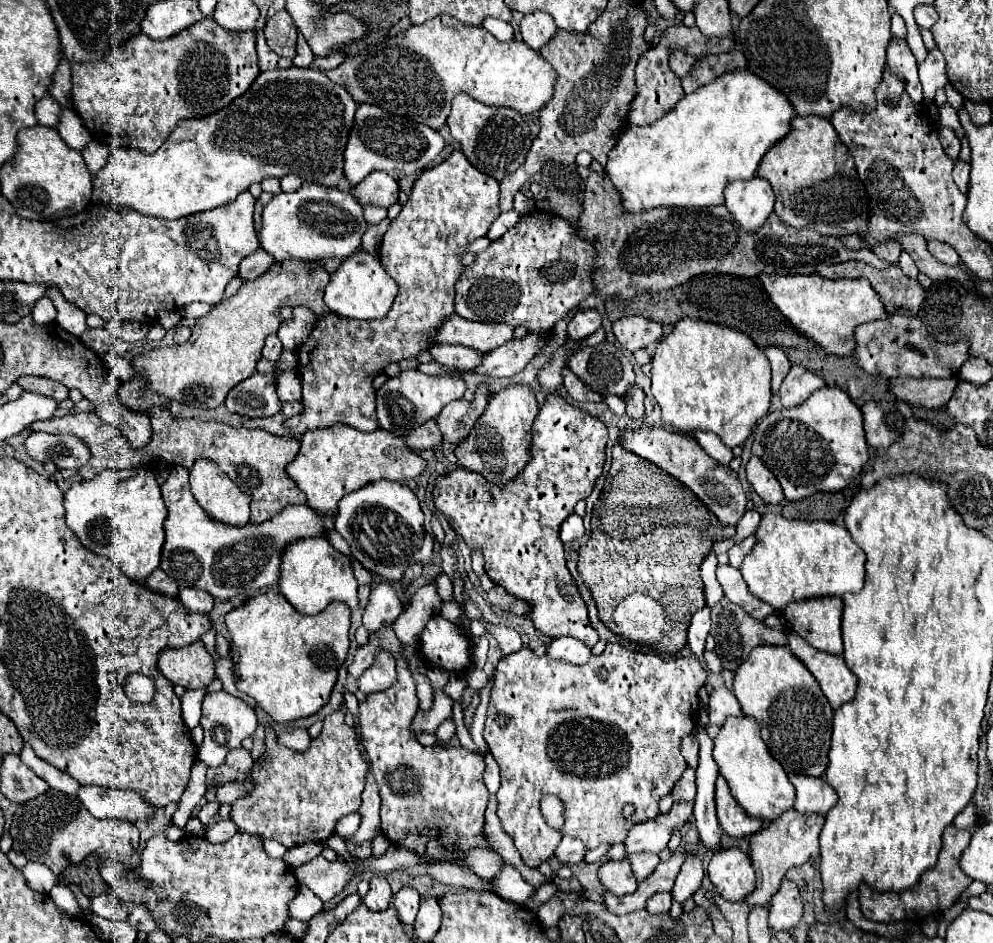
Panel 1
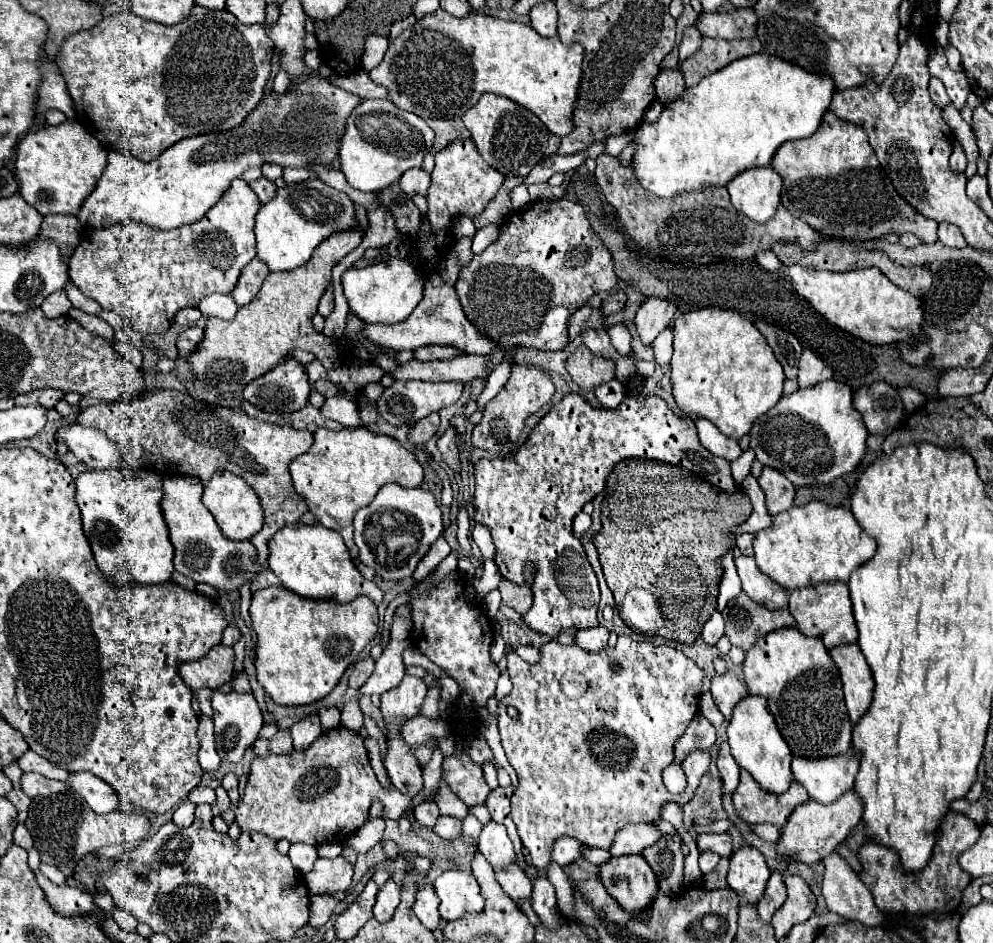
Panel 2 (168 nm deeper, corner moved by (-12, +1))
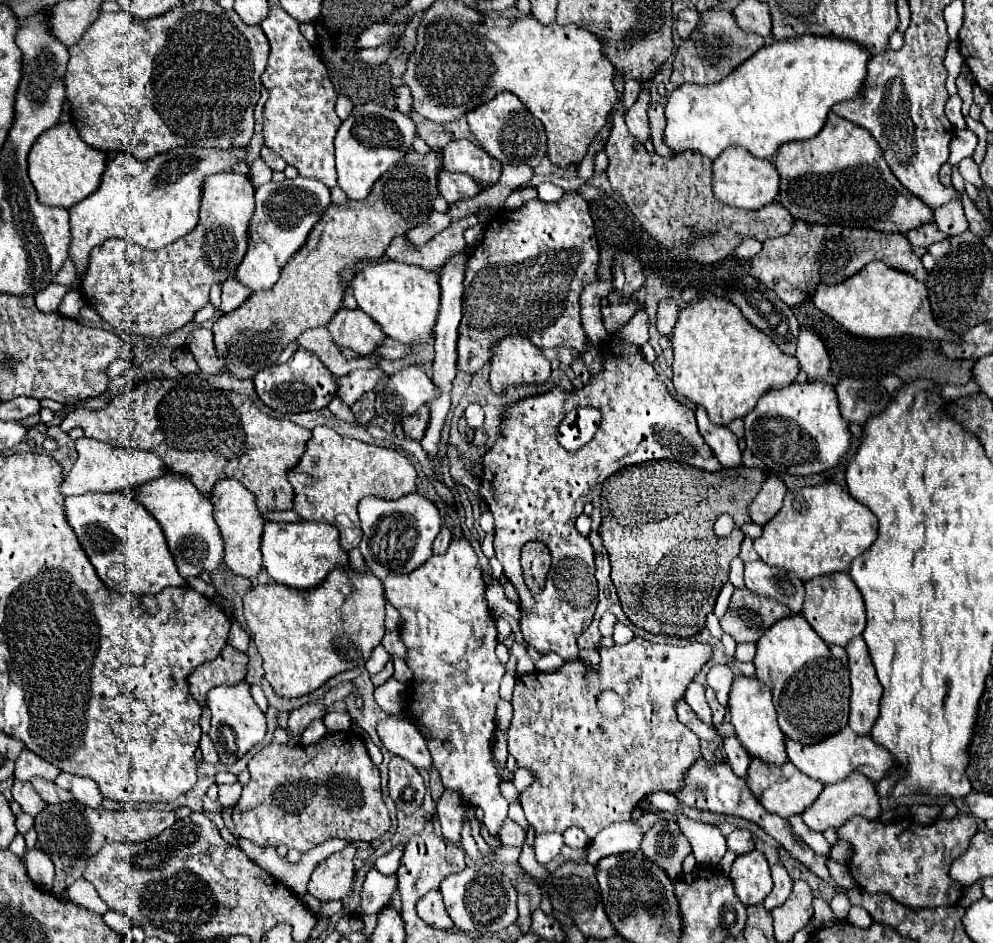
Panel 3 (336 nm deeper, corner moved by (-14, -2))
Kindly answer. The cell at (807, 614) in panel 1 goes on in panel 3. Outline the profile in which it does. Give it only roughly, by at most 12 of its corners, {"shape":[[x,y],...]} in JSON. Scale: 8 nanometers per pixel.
{"shape":[[848,573],[806,581],[800,613],[826,643],[864,633]]}

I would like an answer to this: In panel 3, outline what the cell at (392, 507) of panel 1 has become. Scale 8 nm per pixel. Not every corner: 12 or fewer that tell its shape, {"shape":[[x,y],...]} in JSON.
{"shape":[[364,497],[358,549],[378,579],[432,557],[438,507]]}

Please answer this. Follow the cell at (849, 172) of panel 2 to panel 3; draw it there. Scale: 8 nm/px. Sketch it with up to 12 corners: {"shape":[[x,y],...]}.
{"shape":[[834,113],[774,157],[816,225],[908,233],[934,213],[868,129]]}

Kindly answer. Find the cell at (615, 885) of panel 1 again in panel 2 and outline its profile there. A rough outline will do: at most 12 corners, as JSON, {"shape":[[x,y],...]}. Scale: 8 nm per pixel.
{"shape":[[640,854],[600,864],[608,894],[632,914],[658,892]]}

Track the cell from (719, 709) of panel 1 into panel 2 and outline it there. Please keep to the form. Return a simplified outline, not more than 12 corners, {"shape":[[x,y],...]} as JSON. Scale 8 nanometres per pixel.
{"shape":[[732,672],[716,674],[710,692],[730,720],[732,708],[744,698],[744,682]]}

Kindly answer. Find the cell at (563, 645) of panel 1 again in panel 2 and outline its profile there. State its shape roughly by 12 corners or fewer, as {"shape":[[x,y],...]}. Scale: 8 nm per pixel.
{"shape":[[604,626],[580,630],[576,644],[584,650],[602,650],[608,644]]}

